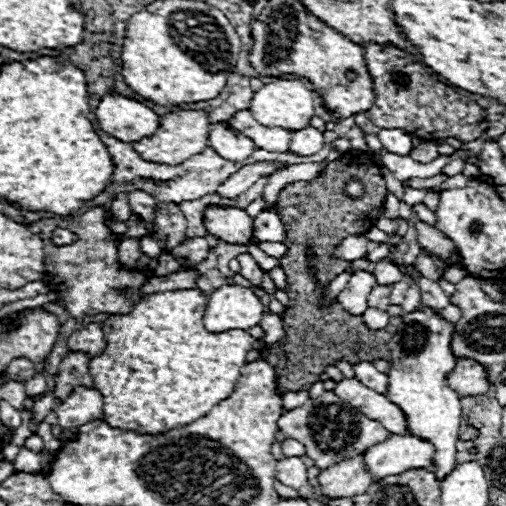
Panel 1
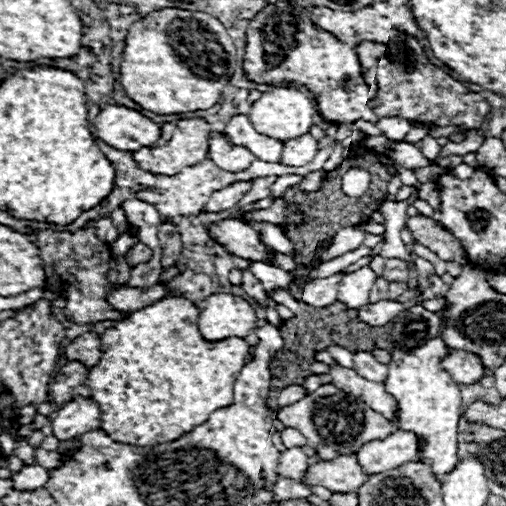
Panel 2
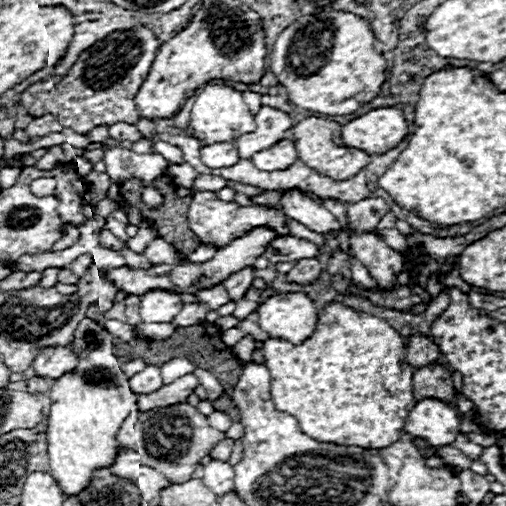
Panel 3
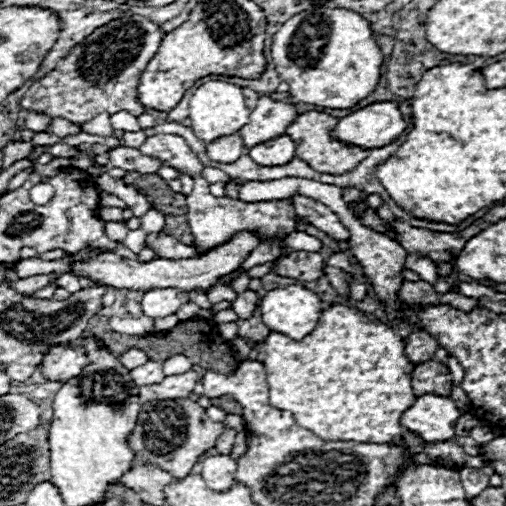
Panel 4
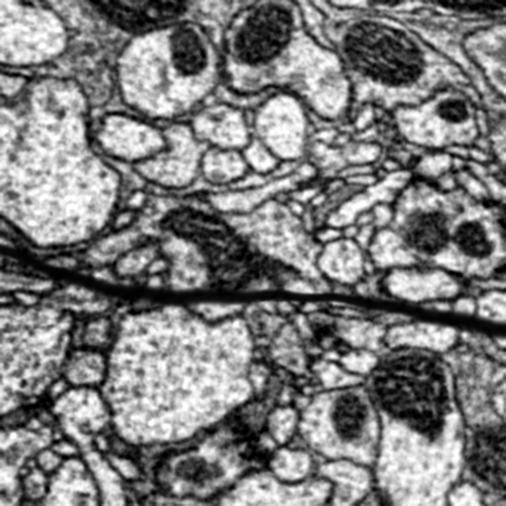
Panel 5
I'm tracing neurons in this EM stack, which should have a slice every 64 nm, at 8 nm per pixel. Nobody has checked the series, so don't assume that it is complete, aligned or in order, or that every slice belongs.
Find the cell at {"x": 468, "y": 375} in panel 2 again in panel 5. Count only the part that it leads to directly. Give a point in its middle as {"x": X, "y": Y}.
{"x": 437, "y": 335}

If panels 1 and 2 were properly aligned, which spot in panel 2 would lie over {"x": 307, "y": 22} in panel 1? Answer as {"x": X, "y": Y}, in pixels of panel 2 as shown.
{"x": 305, "y": 30}

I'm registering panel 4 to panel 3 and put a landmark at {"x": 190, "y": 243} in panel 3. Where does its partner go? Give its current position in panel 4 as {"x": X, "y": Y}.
{"x": 188, "y": 236}

